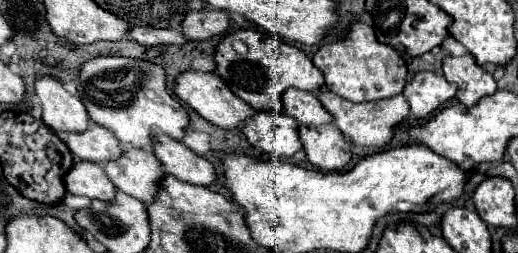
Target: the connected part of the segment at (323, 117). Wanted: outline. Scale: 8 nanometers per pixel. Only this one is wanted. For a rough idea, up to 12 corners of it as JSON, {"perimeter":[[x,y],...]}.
{"perimeter":[[289,88],[285,114],[307,126],[329,124],[333,116],[315,92]]}

